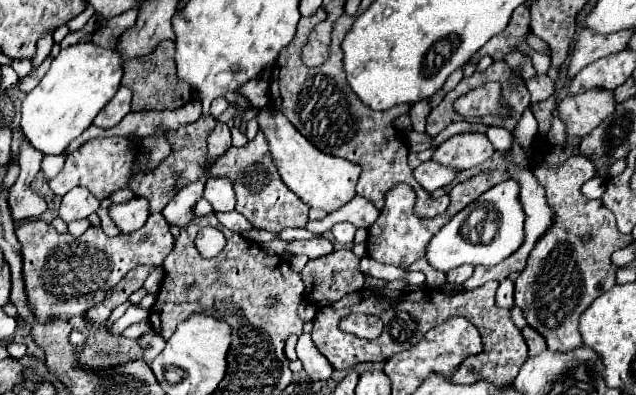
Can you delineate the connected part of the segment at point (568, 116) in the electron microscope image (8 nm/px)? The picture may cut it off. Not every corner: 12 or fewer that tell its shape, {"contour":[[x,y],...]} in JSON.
{"contour":[[609,89],[565,97],[567,135],[585,137],[615,111]]}

